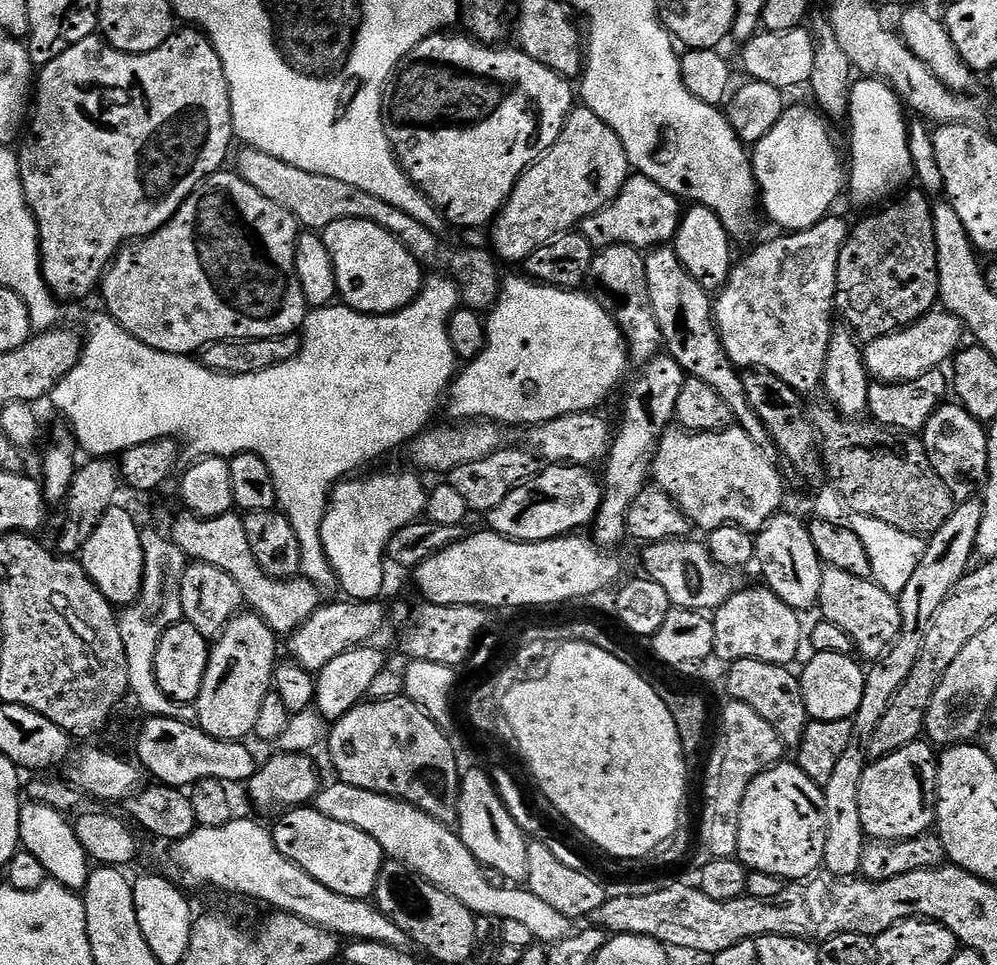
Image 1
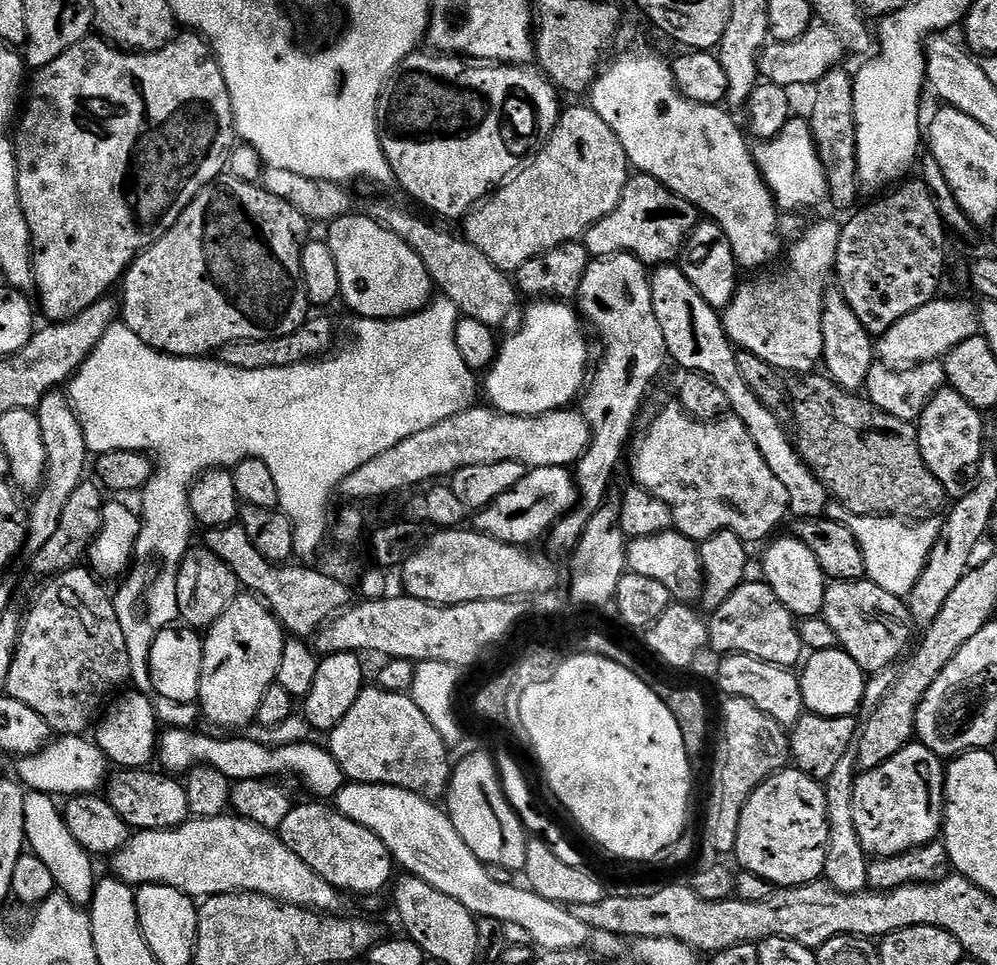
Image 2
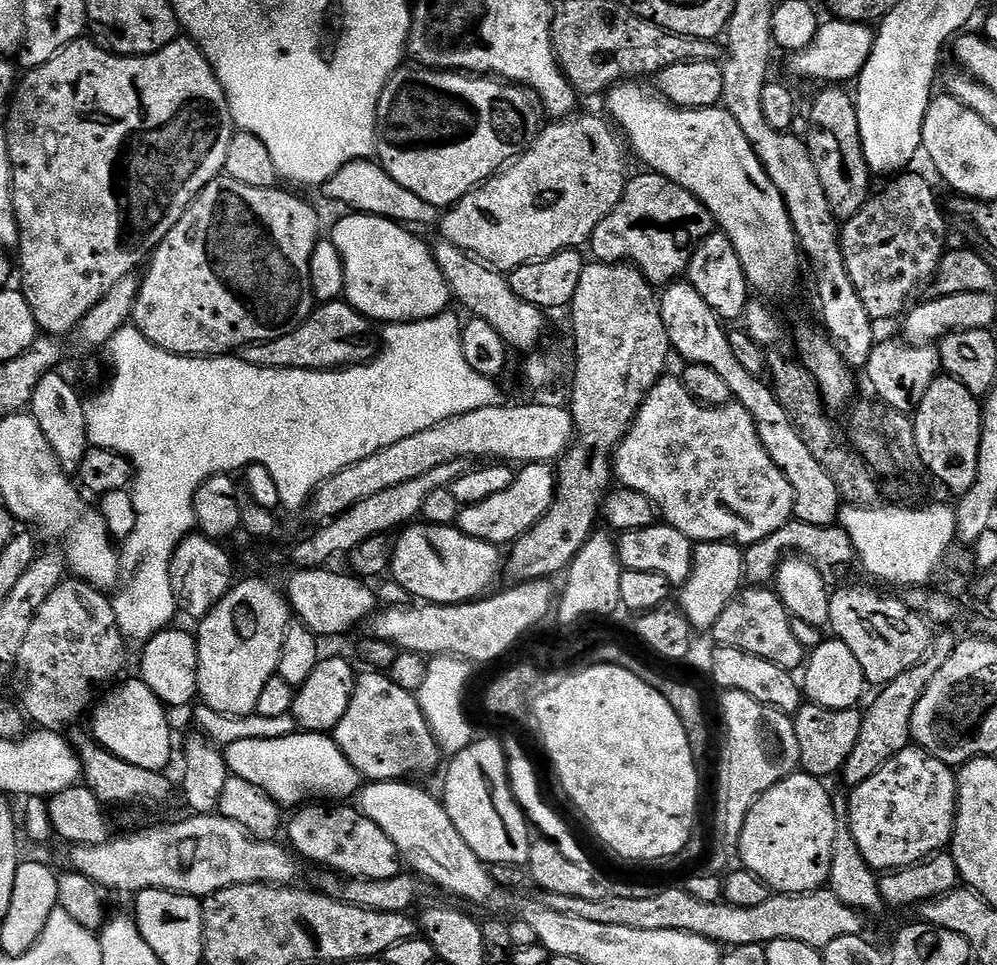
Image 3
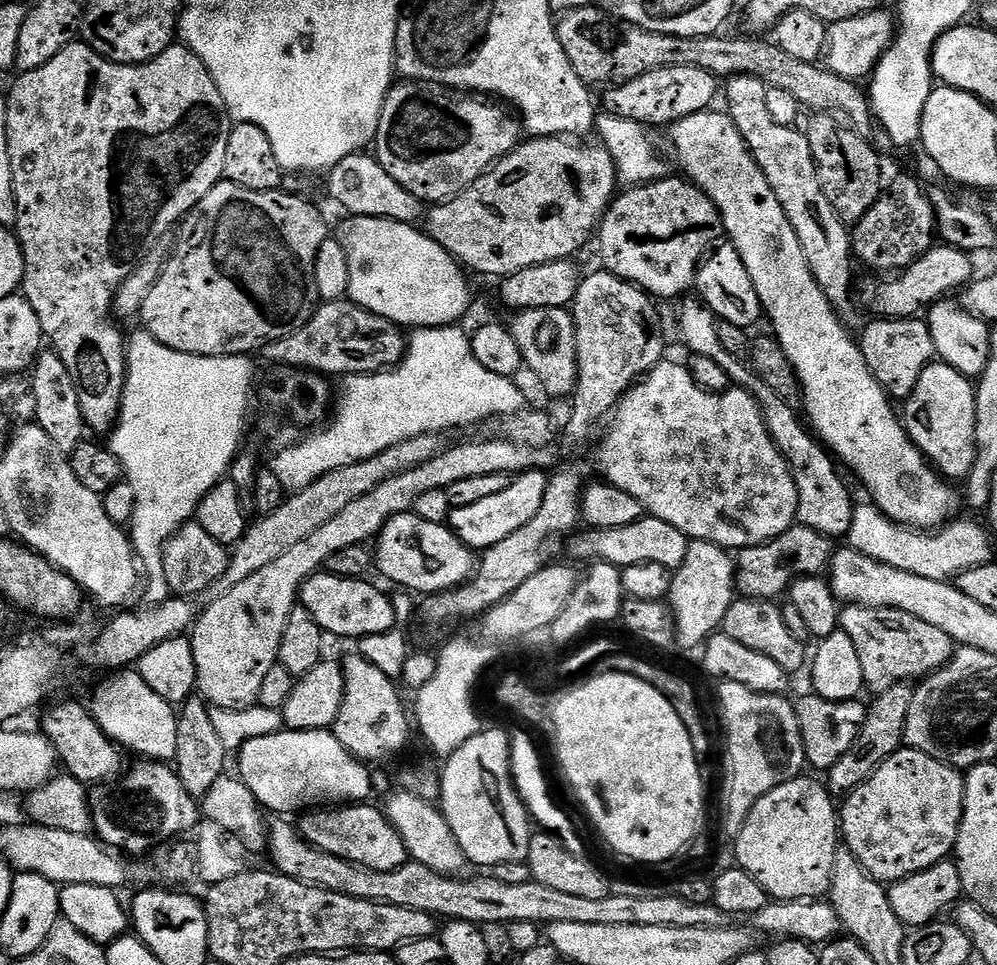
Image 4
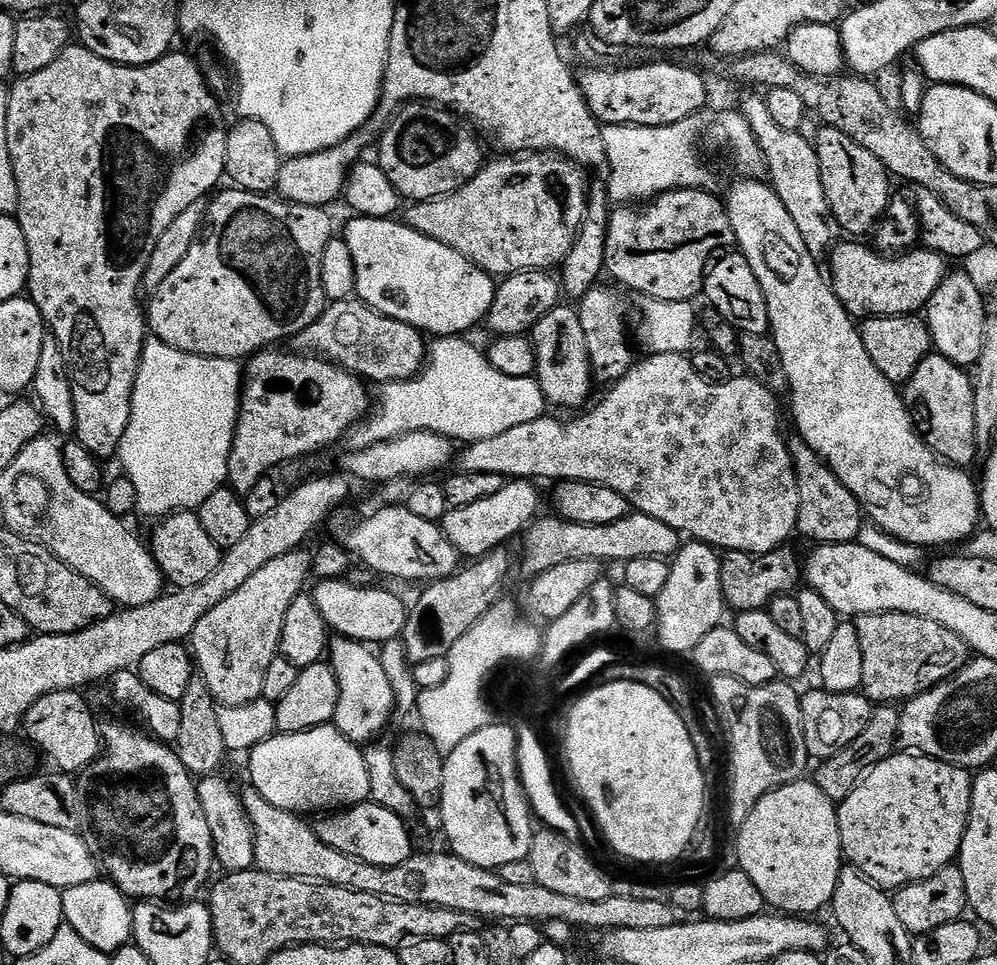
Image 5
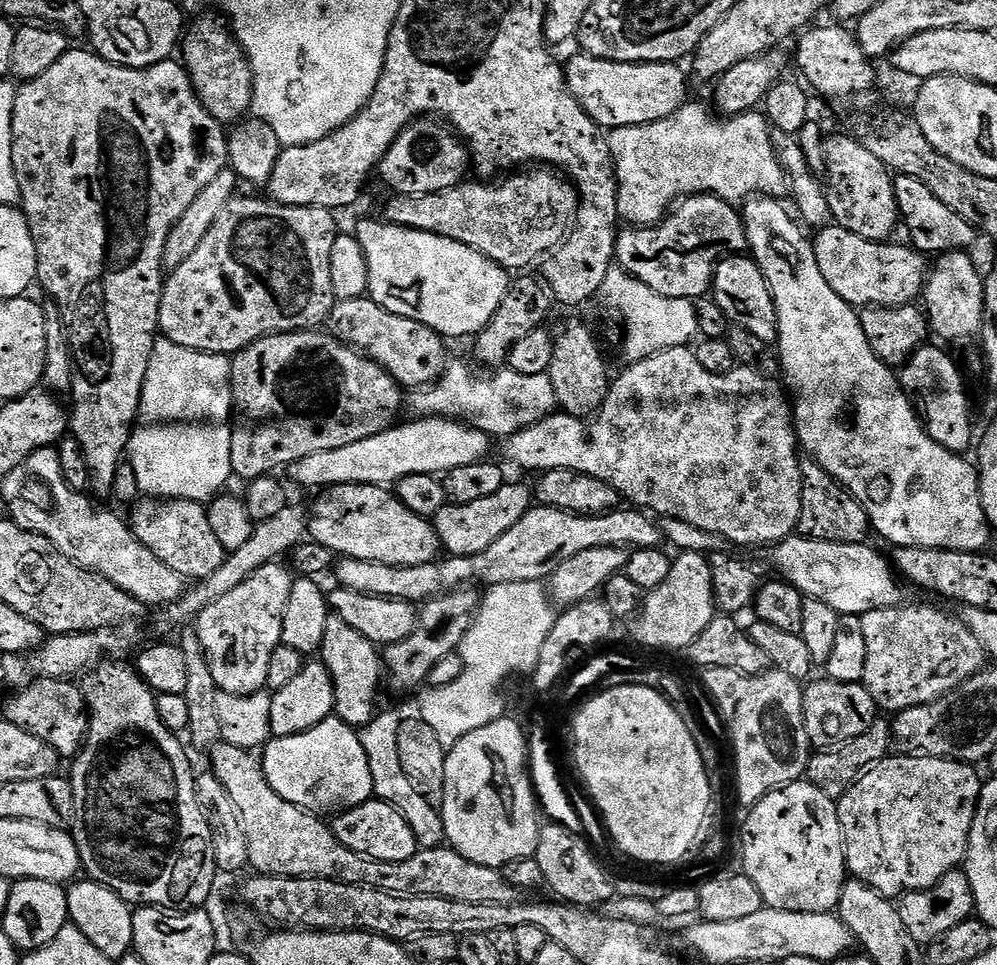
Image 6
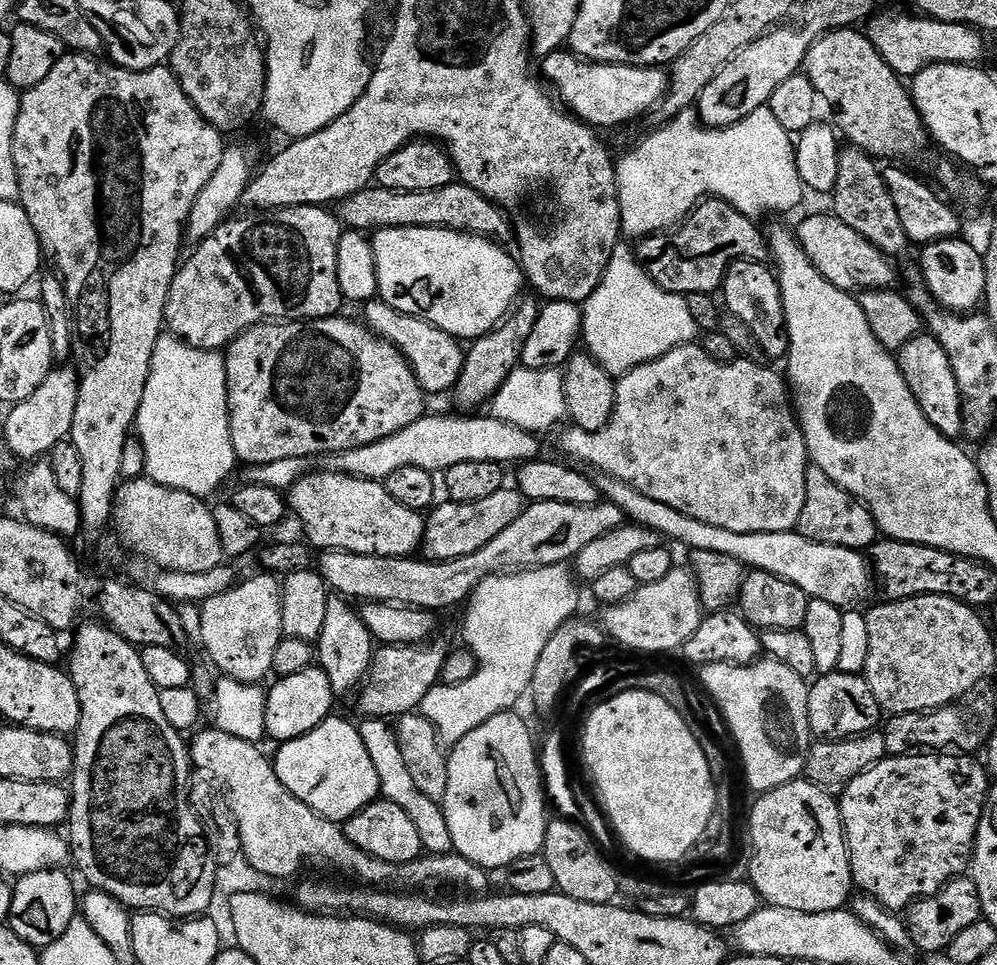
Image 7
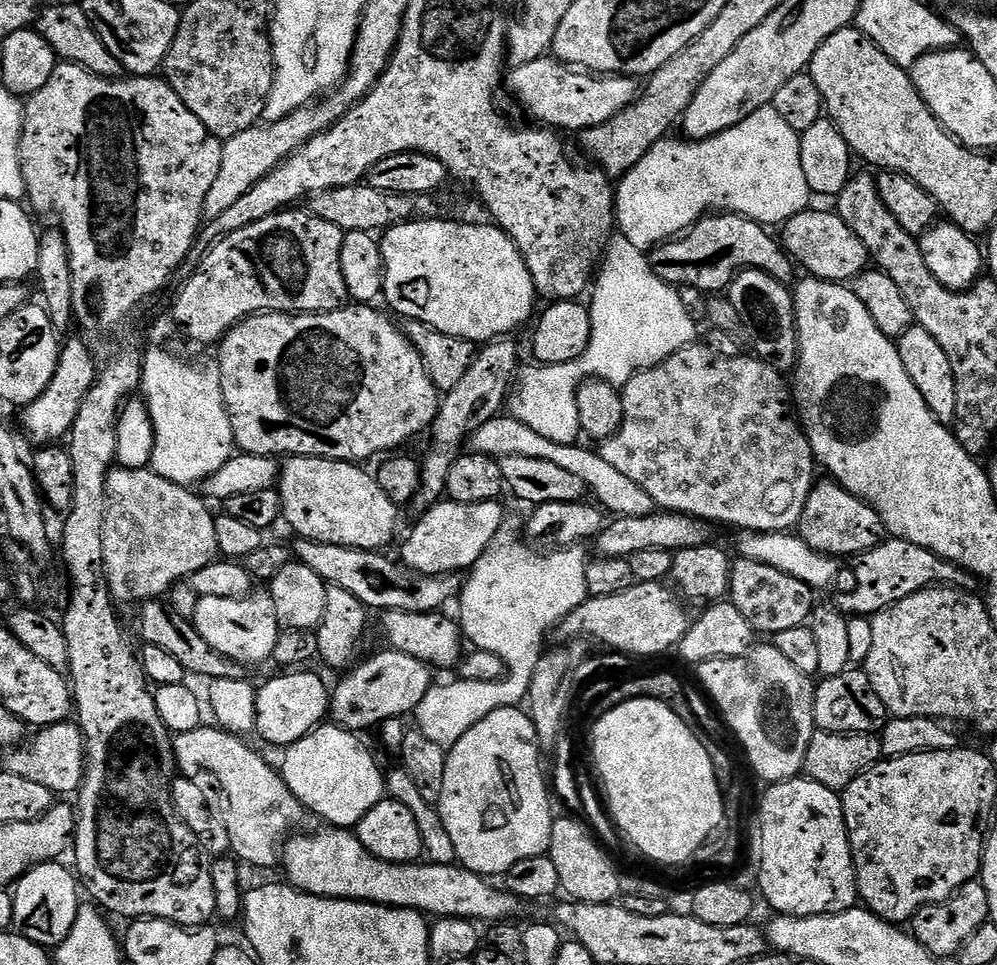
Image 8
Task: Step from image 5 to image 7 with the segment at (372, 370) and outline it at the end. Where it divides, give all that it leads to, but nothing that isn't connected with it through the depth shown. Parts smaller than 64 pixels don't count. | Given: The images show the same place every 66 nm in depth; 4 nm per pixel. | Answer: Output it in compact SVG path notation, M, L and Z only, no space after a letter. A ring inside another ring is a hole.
M382 299L369 300L363 305L363 323L376 335L382 337L386 342L390 342L406 358L406 362L414 370L414 378L418 378L420 389L425 394L432 392L451 393L456 387L458 378L464 369L465 349L461 341L455 336L446 334L446 330L438 330L430 322L426 322L417 316L402 314L394 310Z

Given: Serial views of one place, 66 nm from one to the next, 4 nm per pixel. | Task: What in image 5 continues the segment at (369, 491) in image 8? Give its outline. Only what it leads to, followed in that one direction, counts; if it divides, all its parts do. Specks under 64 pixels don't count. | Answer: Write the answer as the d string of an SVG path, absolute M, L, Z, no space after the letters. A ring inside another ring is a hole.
M380 506L377 509L373 516L361 522L360 528L348 532L346 547L359 563L361 560L378 575L389 576L392 580L435 582L458 571L462 557L437 521L410 514L407 506Z

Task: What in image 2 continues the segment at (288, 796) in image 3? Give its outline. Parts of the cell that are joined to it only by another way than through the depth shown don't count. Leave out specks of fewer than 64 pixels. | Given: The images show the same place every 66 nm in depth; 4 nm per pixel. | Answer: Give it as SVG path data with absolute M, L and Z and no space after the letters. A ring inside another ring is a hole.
M168 728L158 740L158 760L172 774L187 773L189 770L203 766L221 771L231 782L238 780L262 780L279 777L279 772L293 772L296 776L308 780L308 788L316 798L334 798L338 790L344 787L346 777L338 762L332 757L327 747L305 742L286 745L281 748L267 748L247 738L241 740L215 740L212 736L203 736L197 730L186 728Z

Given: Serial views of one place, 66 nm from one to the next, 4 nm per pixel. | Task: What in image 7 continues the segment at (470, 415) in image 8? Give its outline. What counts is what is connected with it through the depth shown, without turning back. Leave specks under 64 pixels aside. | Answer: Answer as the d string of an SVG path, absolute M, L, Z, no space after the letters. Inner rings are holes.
M536 298L521 299L513 307L510 315L501 320L491 332L471 341L470 347L464 354L464 369L458 378L454 389L456 404L461 413L472 414L489 403L498 389L508 380L515 368L520 364L520 355L526 346L526 338L534 334L534 326L538 322L538 314L542 307Z

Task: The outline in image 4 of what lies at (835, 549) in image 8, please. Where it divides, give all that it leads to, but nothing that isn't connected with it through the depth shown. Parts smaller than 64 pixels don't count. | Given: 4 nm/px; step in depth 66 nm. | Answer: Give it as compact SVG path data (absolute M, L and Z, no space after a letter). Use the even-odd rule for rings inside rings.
M699 303L696 304L681 310L680 336L684 339L685 346L689 348L687 351L691 355L712 358L714 362L718 362L718 366L722 366L722 370L726 370L729 381L735 387L745 388L762 405L764 421L770 430L772 441L786 458L788 468L794 478L794 486L798 490L798 510L796 511L798 523L823 536L847 537L857 505L852 504L852 492L844 485L844 480L840 477L841 469L838 467L837 461L833 459L819 439L809 431L801 413L793 405L787 404L785 400L780 400L778 394L774 394L774 390L770 390L770 386L766 386L763 378L745 361L726 354L722 342L718 342L717 317L713 316L712 311L708 308Z

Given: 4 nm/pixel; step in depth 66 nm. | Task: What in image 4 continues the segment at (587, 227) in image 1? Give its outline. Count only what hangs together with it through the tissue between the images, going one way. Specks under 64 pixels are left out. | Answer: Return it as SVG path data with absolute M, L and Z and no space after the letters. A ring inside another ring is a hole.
M668 174L652 183L638 184L624 190L628 192L621 191L598 225L603 271L613 272L618 278L637 284L657 301L672 300L675 296L686 295L688 291L691 293L696 283L697 268L725 235L724 223L712 199L691 180L676 176Z

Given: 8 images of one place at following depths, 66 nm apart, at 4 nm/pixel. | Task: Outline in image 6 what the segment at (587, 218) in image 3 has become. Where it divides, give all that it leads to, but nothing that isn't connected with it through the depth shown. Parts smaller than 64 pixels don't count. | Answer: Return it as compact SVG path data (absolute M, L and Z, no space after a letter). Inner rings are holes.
M532 166L527 170L505 175L495 182L468 183L455 184L450 190L438 190L438 194L393 195L392 201L384 208L383 219L394 226L454 238L454 242L462 242L466 246L478 250L478 254L490 258L495 264L502 265L503 268L528 270L531 269L528 267L536 259L539 261L559 248L576 219L576 207L580 204L575 184L561 175L559 171L547 166Z

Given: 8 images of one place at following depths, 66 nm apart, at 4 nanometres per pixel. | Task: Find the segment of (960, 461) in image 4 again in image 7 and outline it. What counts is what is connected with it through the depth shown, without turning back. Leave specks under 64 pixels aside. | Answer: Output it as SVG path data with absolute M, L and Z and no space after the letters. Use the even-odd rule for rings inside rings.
M921 334L900 348L898 363L906 378L906 386L910 386L930 426L934 426L934 430L938 430L938 434L947 440L959 441L964 436L962 398L958 390L958 378L954 378L954 366L950 366L946 350L942 350L940 343L931 334Z

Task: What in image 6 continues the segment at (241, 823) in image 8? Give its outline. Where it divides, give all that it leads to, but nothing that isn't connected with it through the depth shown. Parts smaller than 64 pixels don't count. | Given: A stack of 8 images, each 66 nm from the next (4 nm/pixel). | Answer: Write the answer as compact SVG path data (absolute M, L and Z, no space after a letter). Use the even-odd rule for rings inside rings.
M220 742L211 749L212 764L210 771L216 775L222 782L222 786L226 786L226 794L230 794L230 802L234 802L234 806L240 815L242 826L246 830L246 842L248 843L248 863L253 873L261 876L309 876L310 878L322 878L323 880L337 880L343 884L357 884L358 886L366 886L367 888L377 888L386 894L394 894L395 896L433 896L434 898L454 898L454 902L486 902L493 906L506 906L507 904L517 903L518 893L514 886L510 886L510 882L506 882L503 871L490 866L478 866L478 862L470 862L470 858L466 858L462 853L456 851L451 846L441 846L434 849L421 848L414 853L410 858L406 858L406 862L378 862L370 859L369 856L362 854L354 854L354 850L346 850L346 846L342 846L342 842L338 842L338 838L334 838L331 827L327 823L324 824L319 815L315 812L308 812L304 808L294 806L294 802L286 802L286 798L282 798L282 794L278 794L274 790L274 786L270 786L270 782L266 782L266 774L264 773L264 765L259 759L256 760L251 751L238 746L230 745L225 742Z

